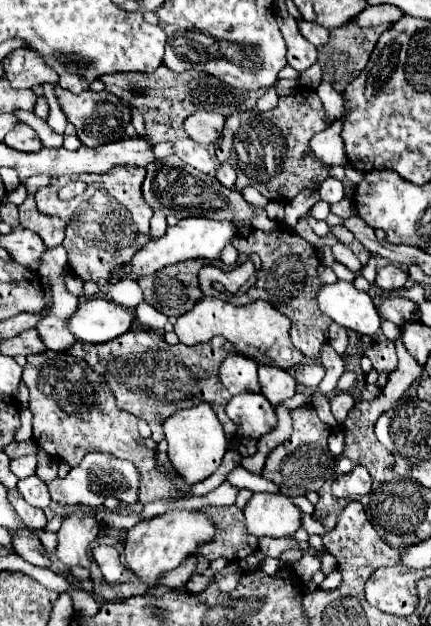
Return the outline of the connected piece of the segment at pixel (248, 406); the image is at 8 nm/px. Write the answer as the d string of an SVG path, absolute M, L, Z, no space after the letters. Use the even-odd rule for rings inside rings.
M242 392L234 396L226 406L228 418L236 424L236 432L242 438L254 438L268 434L276 428L276 414L272 404L264 398L264 394Z

